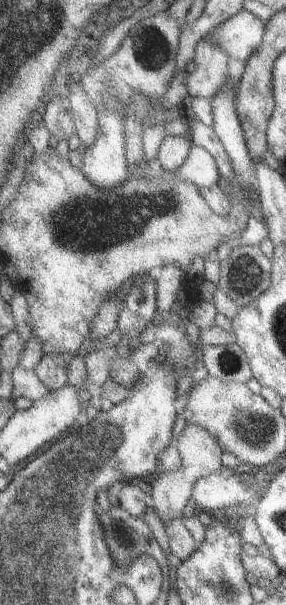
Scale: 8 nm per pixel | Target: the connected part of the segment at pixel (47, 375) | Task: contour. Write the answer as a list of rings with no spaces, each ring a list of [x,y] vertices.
[[[44,353],[32,369],[38,380],[51,391],[68,384],[66,369],[71,358],[70,353]]]

